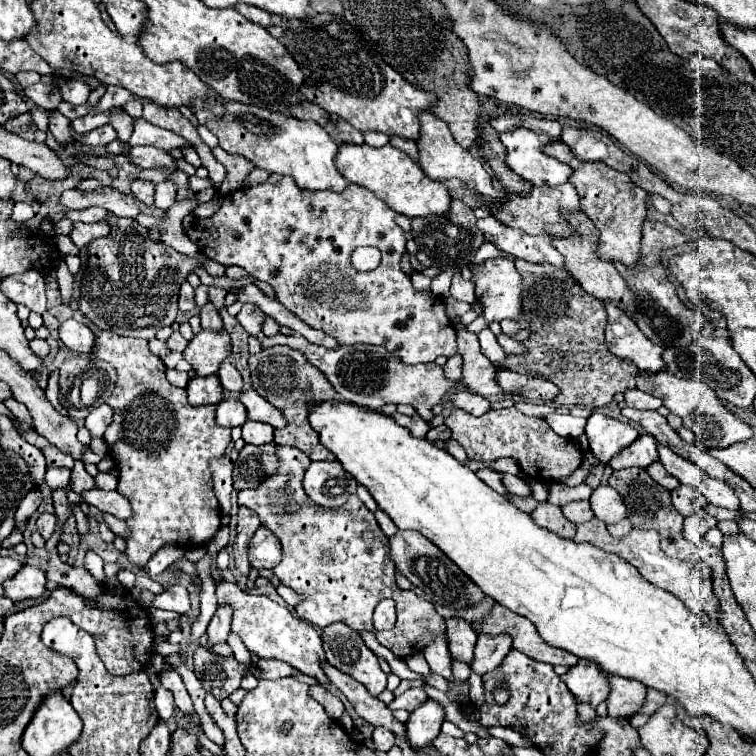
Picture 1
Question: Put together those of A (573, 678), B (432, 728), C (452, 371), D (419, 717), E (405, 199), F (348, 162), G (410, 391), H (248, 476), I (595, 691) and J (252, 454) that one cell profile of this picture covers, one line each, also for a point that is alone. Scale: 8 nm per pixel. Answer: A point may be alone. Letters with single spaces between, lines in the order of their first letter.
A I
B D
C
E F
G
H J

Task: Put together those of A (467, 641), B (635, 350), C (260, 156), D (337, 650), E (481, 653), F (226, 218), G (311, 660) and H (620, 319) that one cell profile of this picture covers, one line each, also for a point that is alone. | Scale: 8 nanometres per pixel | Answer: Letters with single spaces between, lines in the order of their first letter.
A
B H
C
D
E
F
G

